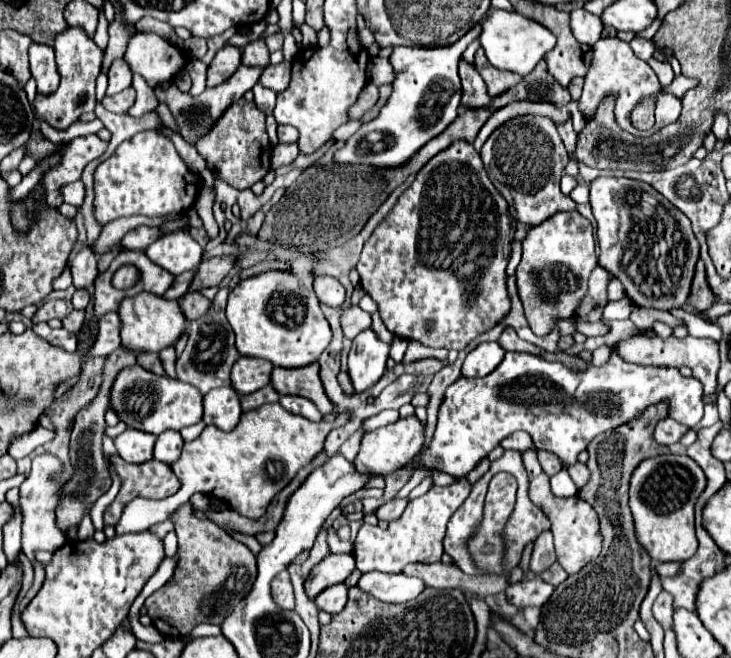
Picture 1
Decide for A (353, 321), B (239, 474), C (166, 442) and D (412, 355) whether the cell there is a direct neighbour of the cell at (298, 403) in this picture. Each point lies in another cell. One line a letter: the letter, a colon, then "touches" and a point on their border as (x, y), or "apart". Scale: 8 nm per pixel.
A: apart
B: touches (298, 414)
C: apart
D: apart

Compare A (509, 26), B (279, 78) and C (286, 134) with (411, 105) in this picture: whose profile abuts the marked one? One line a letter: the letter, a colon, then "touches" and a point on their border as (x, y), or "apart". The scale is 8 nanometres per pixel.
A: touches (481, 29)
B: apart
C: apart

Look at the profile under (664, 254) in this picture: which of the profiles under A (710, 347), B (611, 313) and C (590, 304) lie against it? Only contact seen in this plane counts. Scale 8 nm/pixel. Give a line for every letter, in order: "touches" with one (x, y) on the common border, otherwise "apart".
A: apart
B: touches (629, 299)
C: touches (605, 269)

